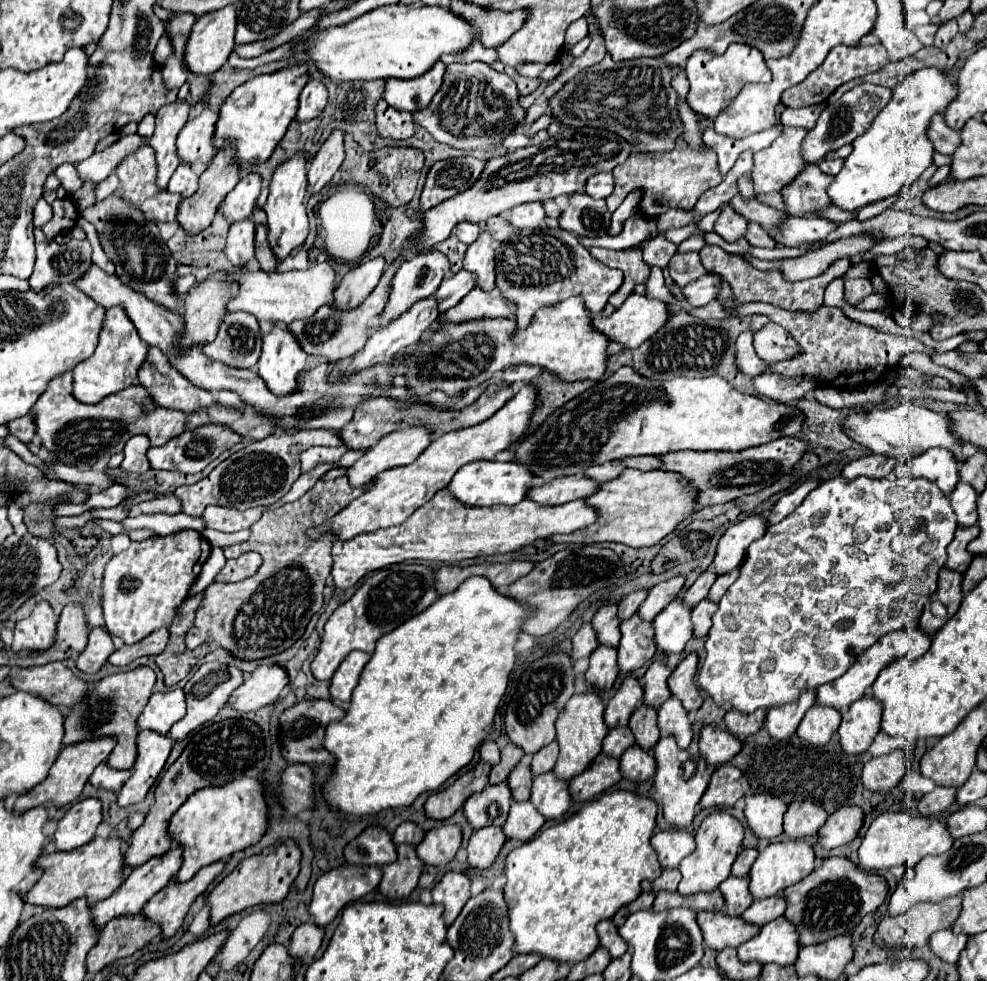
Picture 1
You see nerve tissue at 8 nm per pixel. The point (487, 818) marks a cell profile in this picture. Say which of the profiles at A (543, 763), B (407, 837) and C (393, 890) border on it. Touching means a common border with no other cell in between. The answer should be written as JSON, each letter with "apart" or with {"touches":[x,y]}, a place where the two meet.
{"A":"apart","B":"apart","C":"apart"}

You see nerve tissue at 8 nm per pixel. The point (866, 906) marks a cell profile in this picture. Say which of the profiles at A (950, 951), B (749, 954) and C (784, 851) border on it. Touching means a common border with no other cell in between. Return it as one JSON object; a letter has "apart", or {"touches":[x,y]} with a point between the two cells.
{"A":"apart","B":{"touches":[794,928]},"C":{"touches":[800,880]}}

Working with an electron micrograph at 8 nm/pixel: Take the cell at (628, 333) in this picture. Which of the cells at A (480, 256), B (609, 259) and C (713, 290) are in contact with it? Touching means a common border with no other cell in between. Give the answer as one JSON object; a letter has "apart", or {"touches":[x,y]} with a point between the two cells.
{"A":"apart","B":{"touches":[630,293]},"C":"apart"}

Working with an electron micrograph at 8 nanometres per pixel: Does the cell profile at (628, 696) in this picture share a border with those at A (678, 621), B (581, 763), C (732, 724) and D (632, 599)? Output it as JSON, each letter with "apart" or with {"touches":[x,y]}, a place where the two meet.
{"A":"apart","B":{"touches":[604,719]},"C":"apart","D":"apart"}

